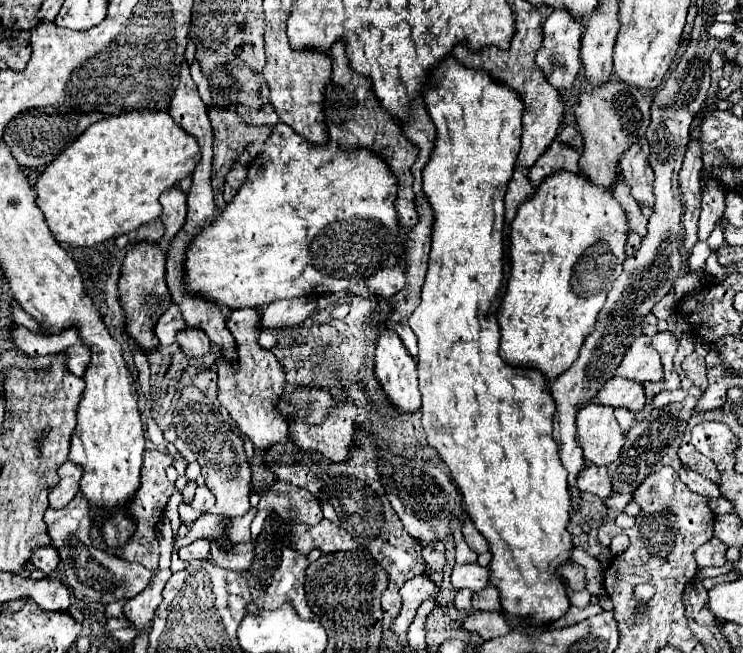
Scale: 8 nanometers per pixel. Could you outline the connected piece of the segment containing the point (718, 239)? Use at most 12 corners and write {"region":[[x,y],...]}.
{"region":[[717,223],[707,239],[711,250],[717,251],[725,241],[722,225]]}

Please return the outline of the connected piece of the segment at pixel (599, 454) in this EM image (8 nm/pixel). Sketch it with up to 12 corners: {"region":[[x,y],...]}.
{"region":[[599,402],[577,412],[583,456],[611,464],[625,442],[613,412]]}

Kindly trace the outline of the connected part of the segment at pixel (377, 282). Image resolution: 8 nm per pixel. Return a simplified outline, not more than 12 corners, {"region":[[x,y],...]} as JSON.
{"region":[[401,264],[367,280],[371,298],[395,296],[405,286]]}

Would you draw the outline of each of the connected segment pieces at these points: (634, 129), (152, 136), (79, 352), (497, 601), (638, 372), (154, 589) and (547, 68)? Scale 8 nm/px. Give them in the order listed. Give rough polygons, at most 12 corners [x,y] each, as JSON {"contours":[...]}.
{"contours":[[[609,80],[581,88],[581,172],[611,188],[649,126],[651,94]],[[169,110],[99,120],[47,166],[57,242],[95,246],[163,212],[199,164]],[[69,346],[69,370],[83,376],[91,360],[91,348]],[[495,586],[473,594],[477,610],[503,610],[501,594]],[[651,338],[627,348],[617,374],[637,382],[661,380],[663,368]],[[171,570],[155,572],[151,584],[125,604],[125,616],[141,632],[161,604]],[[555,8],[535,62],[561,92],[579,72],[583,20]]]}

